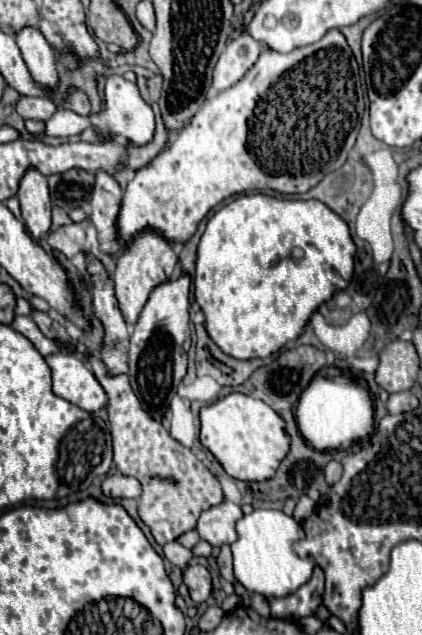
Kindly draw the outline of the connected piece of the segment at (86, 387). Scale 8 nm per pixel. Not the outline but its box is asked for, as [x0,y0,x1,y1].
[46,353,106,411]

